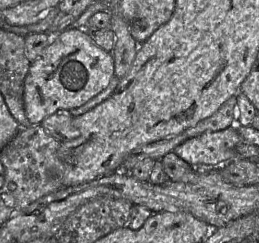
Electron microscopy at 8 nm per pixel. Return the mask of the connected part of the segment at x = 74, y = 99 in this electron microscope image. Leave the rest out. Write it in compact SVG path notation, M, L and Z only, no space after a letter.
M70 27L56 36L52 36L51 43L43 50L40 57L30 64L24 80L25 115L31 125L40 125L45 118L58 110L73 110L84 105L102 92L114 76L112 53L98 47L91 35L83 28Z

